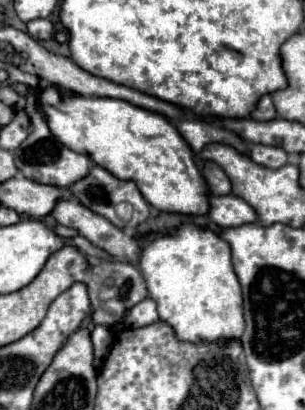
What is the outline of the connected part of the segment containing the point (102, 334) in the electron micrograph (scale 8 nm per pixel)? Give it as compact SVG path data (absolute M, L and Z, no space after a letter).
M96 325L96 329L92 331L92 343L94 343L94 365L100 367L100 363L104 361L106 353L110 351L112 345L112 335L104 325Z

